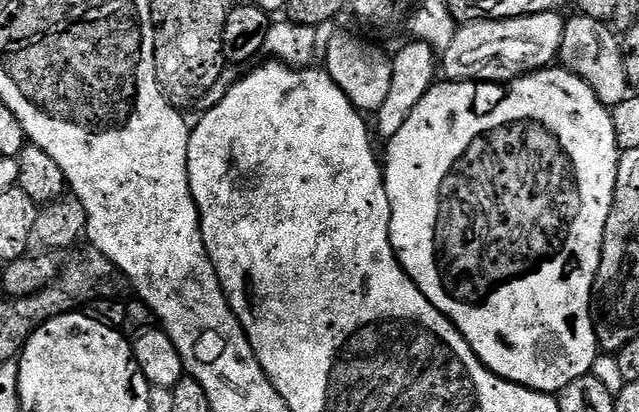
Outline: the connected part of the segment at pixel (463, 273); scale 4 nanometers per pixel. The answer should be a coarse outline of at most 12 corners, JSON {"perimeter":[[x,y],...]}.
{"perimeter":[[560,66],[437,82],[383,175],[402,270],[495,375],[560,394],[613,113]]}

